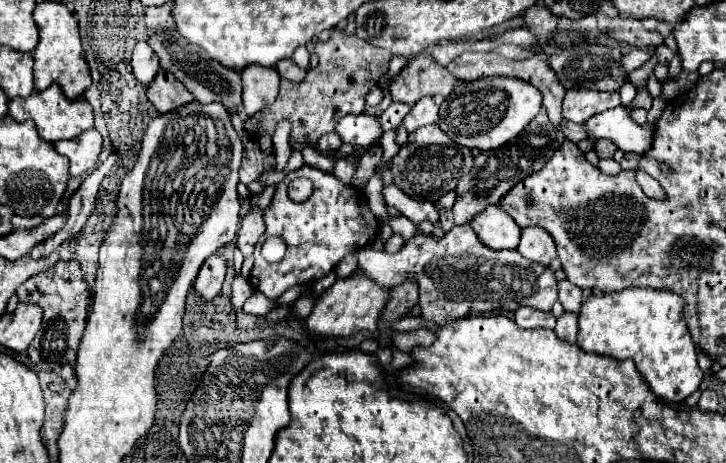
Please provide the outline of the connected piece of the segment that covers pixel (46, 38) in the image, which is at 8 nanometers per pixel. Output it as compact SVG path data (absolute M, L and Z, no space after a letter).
M43 1L35 7L33 19L39 29L39 43L33 51L35 89L43 91L51 83L57 83L63 89L65 97L71 97L71 99L81 97L85 93L85 89L91 85L91 73L89 73L89 65L83 57L79 29L77 29L77 21L75 21L73 13L63 3Z

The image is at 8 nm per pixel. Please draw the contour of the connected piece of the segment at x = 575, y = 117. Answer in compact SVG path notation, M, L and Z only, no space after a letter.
M569 89L563 99L563 117L573 123L583 123L593 115L619 105L621 105L621 99L617 91L603 93L603 91L591 91L591 89Z

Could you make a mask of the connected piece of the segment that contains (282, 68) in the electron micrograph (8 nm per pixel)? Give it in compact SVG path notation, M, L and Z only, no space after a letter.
M283 59L283 61L279 61L279 65L275 65L275 69L279 71L279 75L283 77L283 79L289 79L289 81L295 81L295 83L299 83L299 81L303 81L303 77L305 77L305 69L301 69L301 67L297 67L291 59Z

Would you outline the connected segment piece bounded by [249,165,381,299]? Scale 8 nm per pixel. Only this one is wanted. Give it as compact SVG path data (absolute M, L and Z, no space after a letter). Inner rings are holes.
M309 165L291 171L289 177L277 185L271 205L267 207L263 217L267 229L261 241L279 235L289 245L287 255L279 263L267 263L261 257L261 247L255 247L255 265L251 269L249 283L255 291L265 293L269 299L279 299L287 289L295 285L303 285L325 277L345 255L369 245L381 228L378 219L367 205L364 194L362 199L362 194L357 188L341 183L333 173L325 173ZM295 177L313 179L313 195L303 203L295 203L287 195L289 181Z

